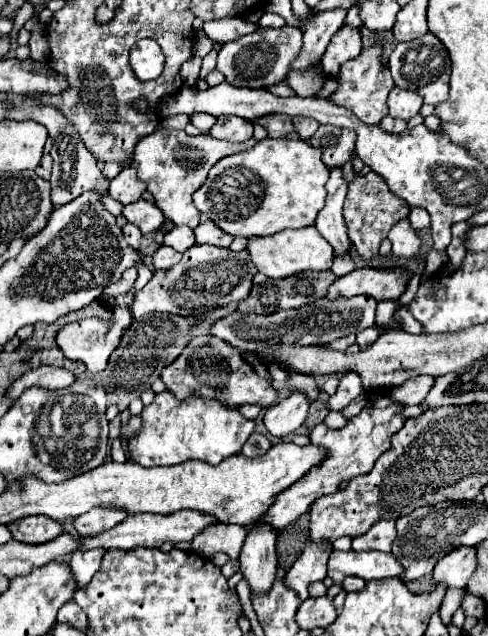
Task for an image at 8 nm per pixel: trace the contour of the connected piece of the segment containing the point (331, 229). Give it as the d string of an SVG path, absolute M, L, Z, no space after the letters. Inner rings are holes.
M330 169L330 179L328 179L326 189L328 189L328 197L326 197L324 209L320 211L320 215L316 219L316 229L328 243L332 243L334 253L342 255L350 249L350 239L346 235L346 225L344 225L344 217L342 217L346 181L344 181L340 169Z

